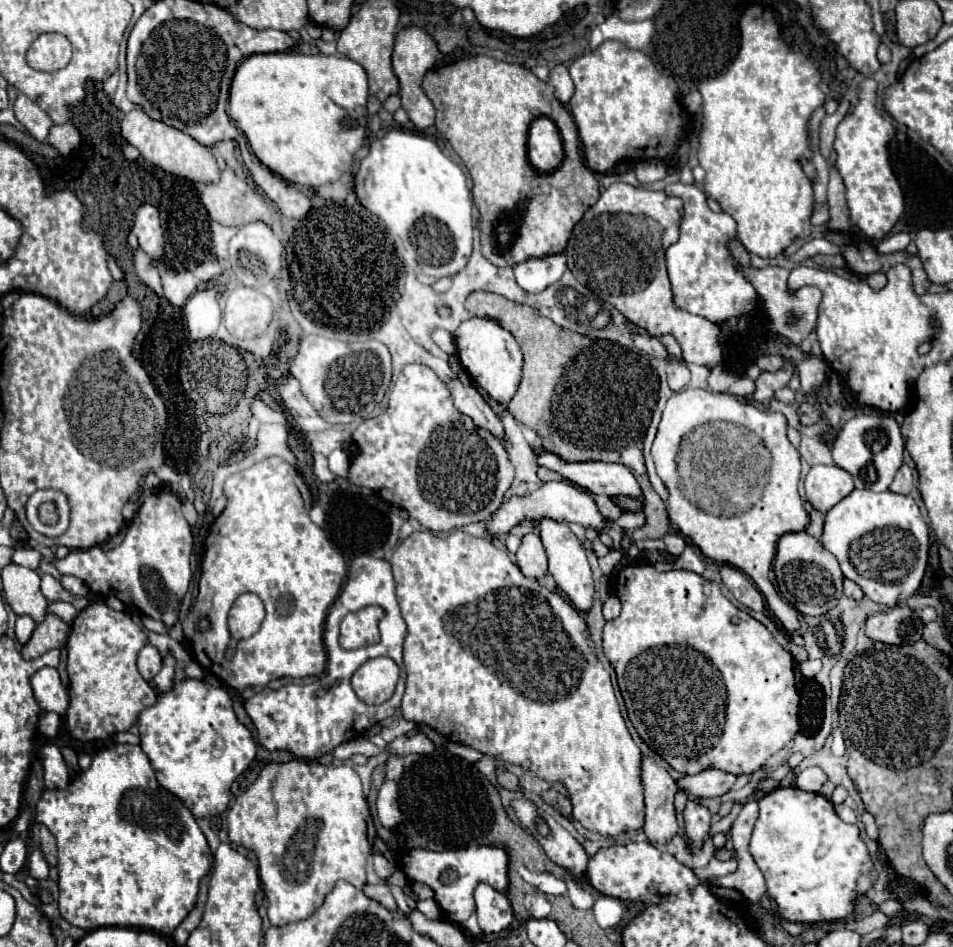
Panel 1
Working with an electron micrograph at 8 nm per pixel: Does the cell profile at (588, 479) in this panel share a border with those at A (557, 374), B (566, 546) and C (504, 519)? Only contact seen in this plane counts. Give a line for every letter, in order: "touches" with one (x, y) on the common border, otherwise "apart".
A: touches (596, 460)
B: apart
C: touches (577, 486)

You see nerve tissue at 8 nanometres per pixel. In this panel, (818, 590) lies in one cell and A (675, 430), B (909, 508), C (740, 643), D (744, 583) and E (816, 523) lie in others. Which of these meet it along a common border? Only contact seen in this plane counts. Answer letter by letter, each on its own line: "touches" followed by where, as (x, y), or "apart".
A: touches (779, 539)
B: touches (833, 556)
C: apart
D: apart
E: touches (811, 535)

